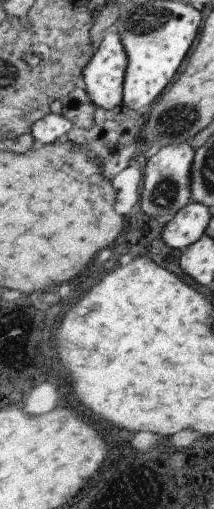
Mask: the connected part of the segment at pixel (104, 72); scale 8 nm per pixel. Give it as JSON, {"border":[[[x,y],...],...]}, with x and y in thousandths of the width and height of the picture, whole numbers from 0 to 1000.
{"border":[[[509,65],[472,79],[379,145],[374,169],[444,214],[519,216],[570,202],[584,134],[593,106],[561,65]]]}

